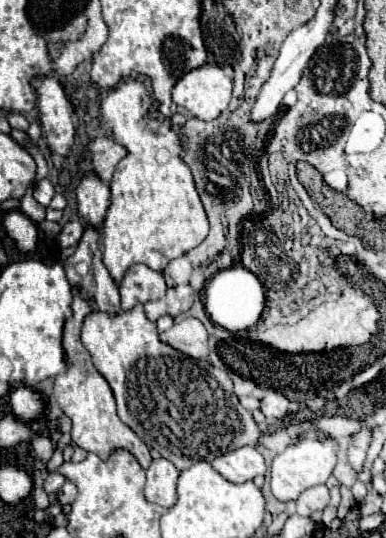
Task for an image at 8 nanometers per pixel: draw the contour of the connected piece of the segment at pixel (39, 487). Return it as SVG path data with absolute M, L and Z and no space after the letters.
M33 472L33 482L35 482L35 488L33 488L33 504L35 504L35 508L41 508L41 510L47 510L49 508L49 504L51 504L51 500L49 500L49 496L47 496L47 492L43 490L43 474L45 472Z

